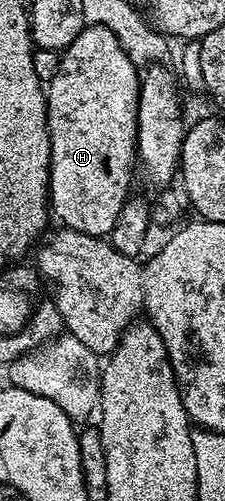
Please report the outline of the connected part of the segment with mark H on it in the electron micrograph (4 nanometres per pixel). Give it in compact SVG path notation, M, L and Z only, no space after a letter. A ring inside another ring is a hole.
M88 25L69 43L69 47L62 50L60 67L57 75L51 81L46 82L45 92L47 94L47 130L49 131L49 143L51 144L51 183L49 186L49 209L52 214L59 216L60 226L72 229L85 235L106 238L113 231L113 223L117 223L117 217L121 215L121 207L125 207L128 197L132 196L131 172L137 169L137 146L139 143L139 86L141 84L141 73L136 62L129 59L125 47L121 47L119 37L109 31L104 25Z

